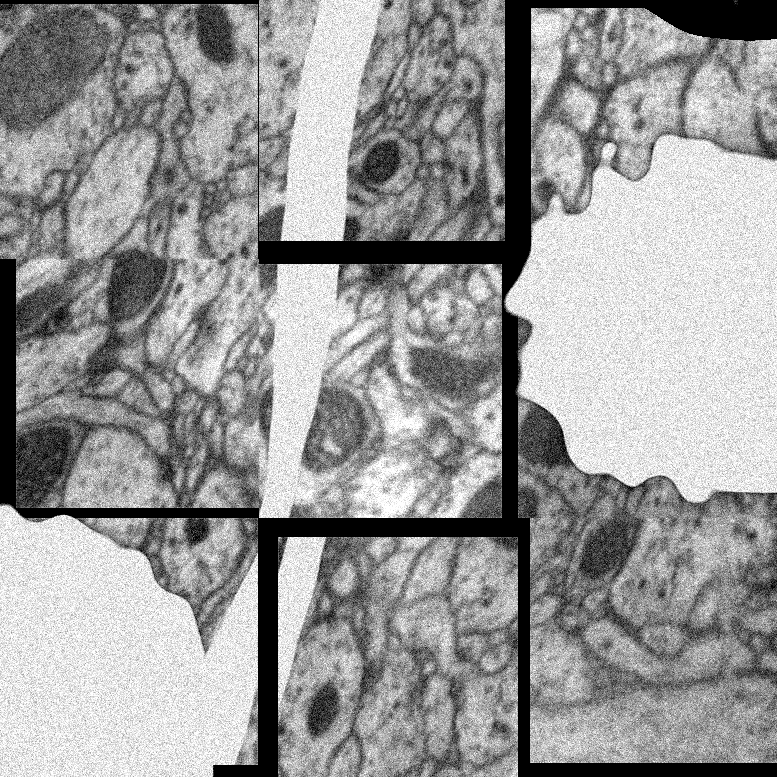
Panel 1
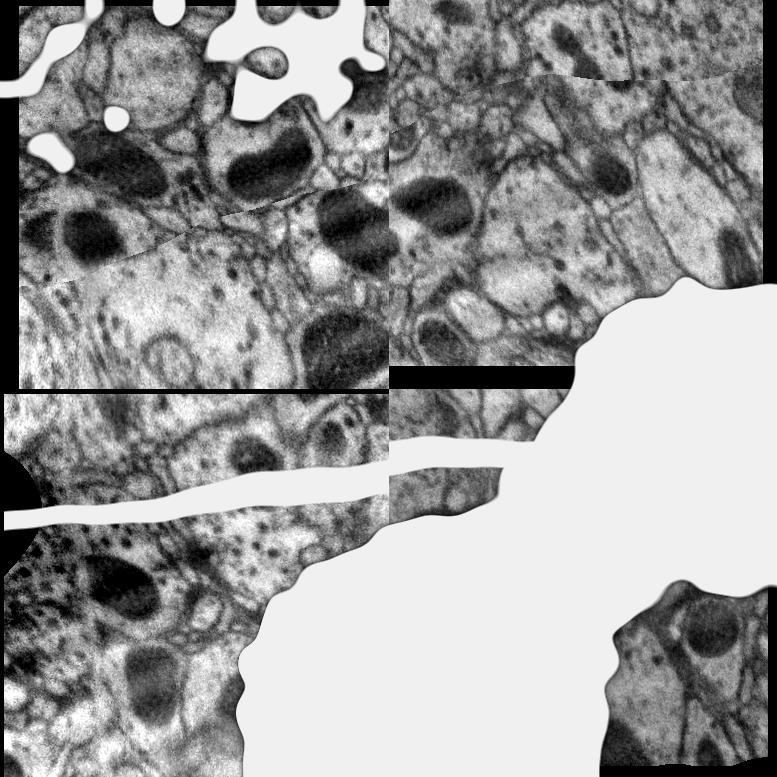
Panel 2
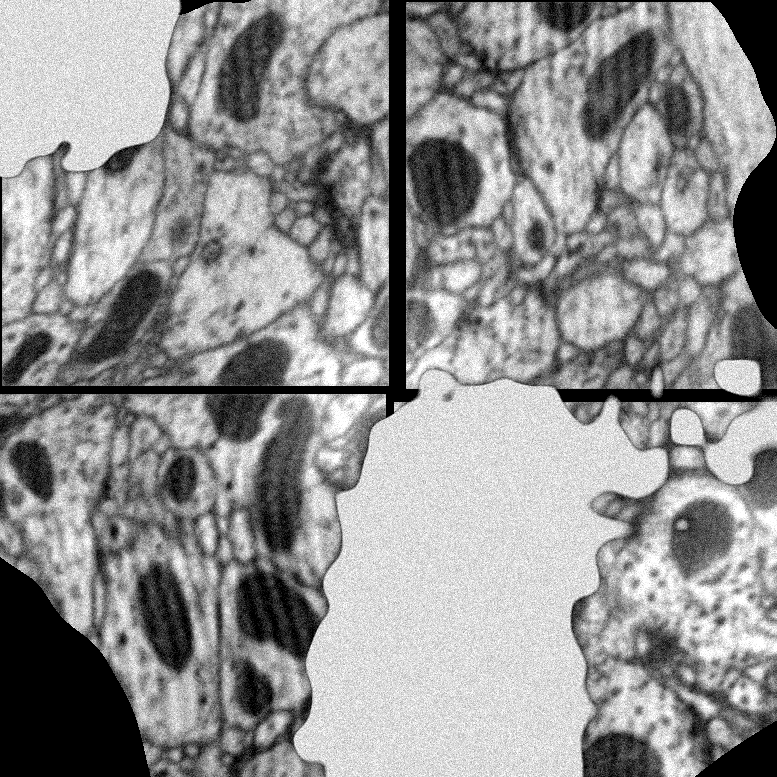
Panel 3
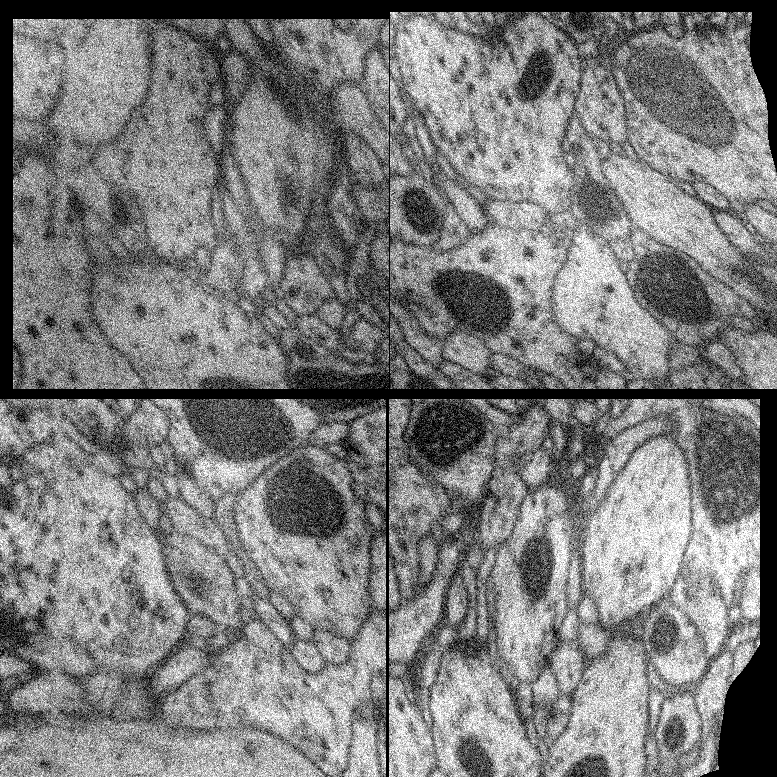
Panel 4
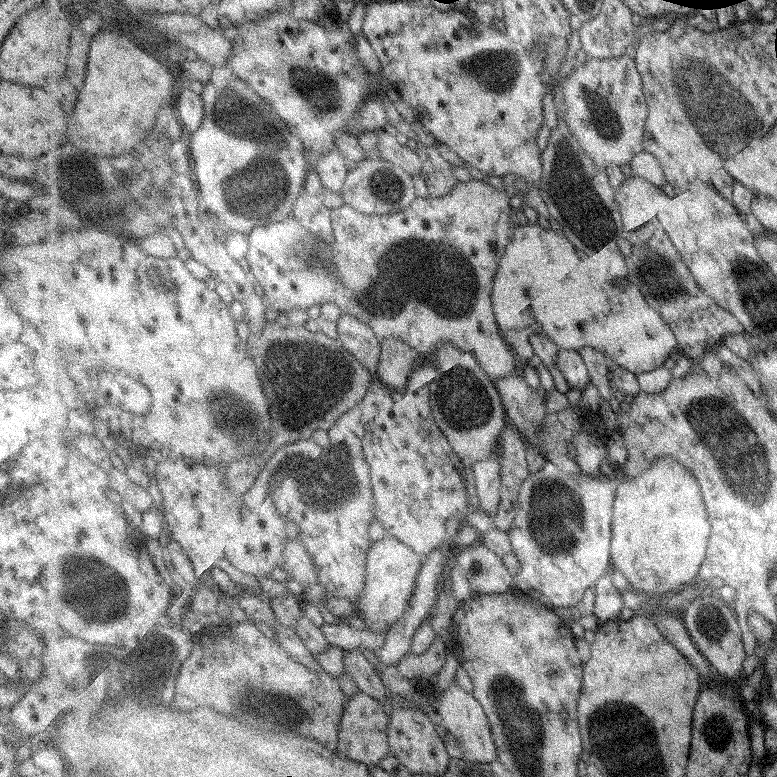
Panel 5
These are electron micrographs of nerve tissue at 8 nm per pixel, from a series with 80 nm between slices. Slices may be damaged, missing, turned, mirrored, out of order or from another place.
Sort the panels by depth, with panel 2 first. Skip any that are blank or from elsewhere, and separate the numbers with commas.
2, 3, 5, 4, 1

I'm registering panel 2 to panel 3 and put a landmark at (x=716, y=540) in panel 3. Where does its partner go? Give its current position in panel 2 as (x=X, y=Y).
(x=112, y=598)

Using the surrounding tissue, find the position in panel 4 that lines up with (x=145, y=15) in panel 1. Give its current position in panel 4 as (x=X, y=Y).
(x=591, y=50)

